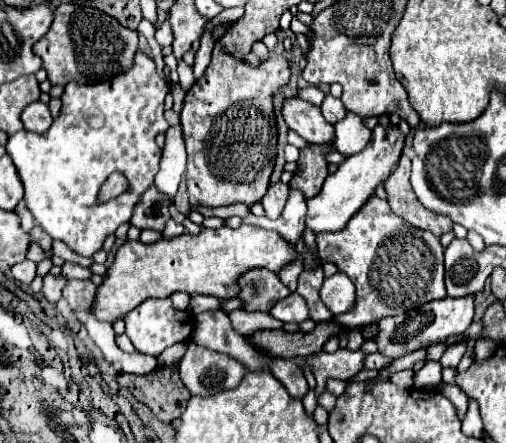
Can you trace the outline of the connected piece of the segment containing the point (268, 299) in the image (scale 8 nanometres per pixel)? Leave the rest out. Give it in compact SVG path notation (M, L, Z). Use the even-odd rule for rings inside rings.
M249 270L241 276L241 294L245 300L245 310L267 312L279 298L289 296L289 288L281 284L279 276L269 270Z

